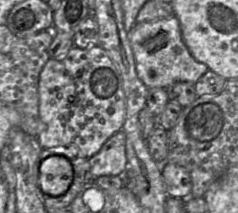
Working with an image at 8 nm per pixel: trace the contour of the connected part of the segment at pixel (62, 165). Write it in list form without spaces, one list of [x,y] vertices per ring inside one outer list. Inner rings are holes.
[[[54,154],[44,159],[39,167],[38,188],[46,195],[64,194],[73,180],[73,167],[68,158]]]

